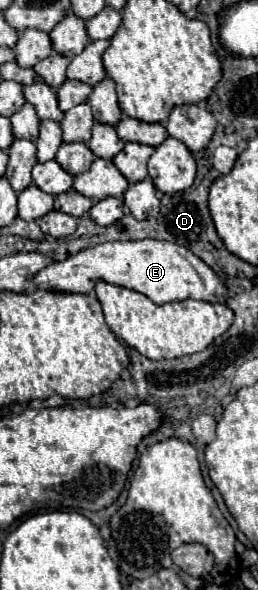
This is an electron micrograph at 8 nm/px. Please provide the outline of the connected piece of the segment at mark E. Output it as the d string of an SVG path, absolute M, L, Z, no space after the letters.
M152 238L132 242L104 242L72 254L64 262L54 262L34 276L34 284L38 288L82 294L88 294L96 280L136 290L156 304L184 302L188 298L214 304L226 302L230 298L230 290L224 286L224 280L206 262L196 258L192 250L174 242L160 242Z

